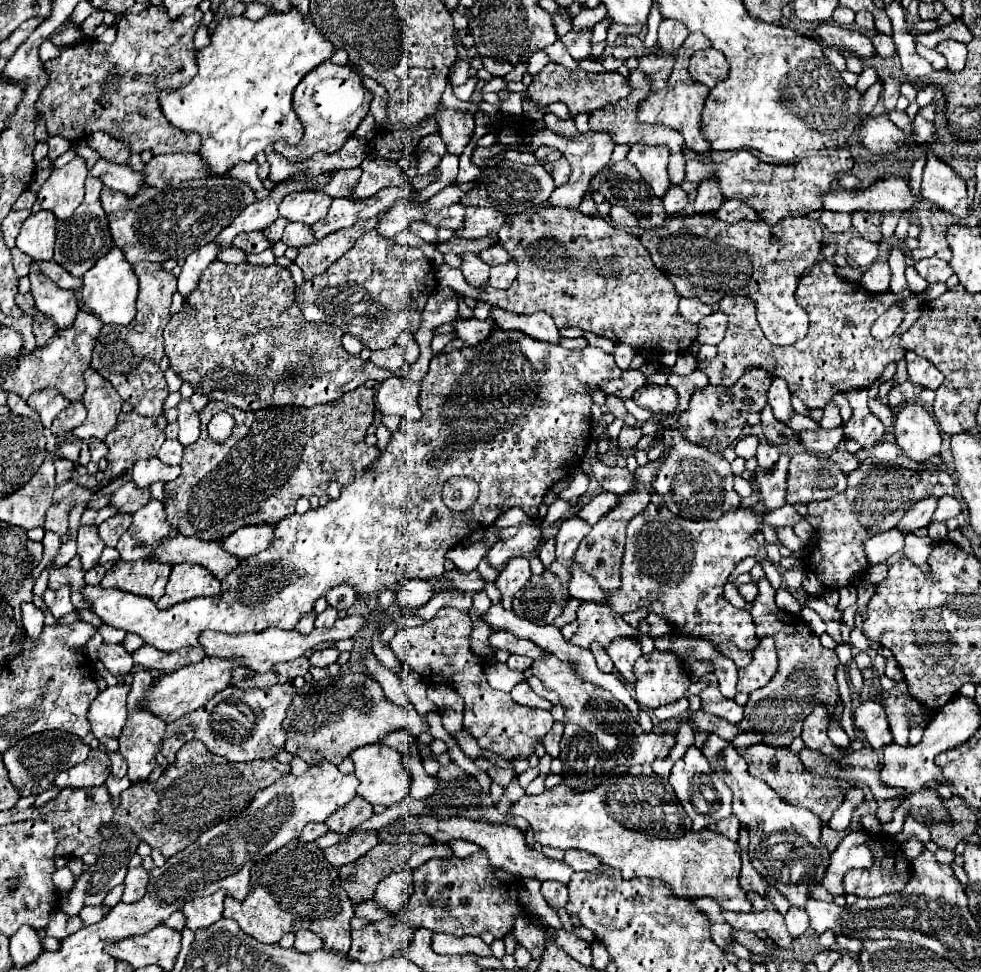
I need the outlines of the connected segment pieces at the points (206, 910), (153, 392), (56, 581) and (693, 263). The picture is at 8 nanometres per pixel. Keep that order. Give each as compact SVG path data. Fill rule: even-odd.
M218 890L212 896L204 896L204 898L190 900L188 904L184 904L182 912L186 918L186 926L192 932L196 932L200 928L208 928L214 922L218 922L222 918L224 898L226 898L226 894L222 890Z
M138 262L132 268L140 280L140 292L136 300L138 314L128 326L102 324L92 350L92 368L104 376L120 394L120 398L130 402L138 414L162 416L164 402L170 394L164 372L160 370L160 360L164 358L162 330L170 320L170 302L176 292L176 276L162 270L162 264L156 262Z
M50 568L50 584L48 588L50 590L60 590L62 586L70 586L70 592L72 592L72 604L78 608L78 610L86 610L88 608L88 602L84 600L82 596L82 588L86 586L84 584L84 570L82 568Z
M708 214L674 216L660 228L640 230L638 240L680 296L698 298L712 306L724 296L742 294L758 304L758 324L772 344L788 346L806 336L810 320L794 300L794 292L800 276L820 256L822 226L818 220L788 216L770 228L764 222L748 220L724 226L722 222L710 222ZM772 236L776 236L776 244L768 244Z

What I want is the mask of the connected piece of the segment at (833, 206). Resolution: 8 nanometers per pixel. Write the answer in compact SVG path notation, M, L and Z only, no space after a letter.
M884 176L878 178L872 186L864 188L864 190L844 190L844 192L828 192L824 196L824 208L832 210L832 212L854 212L866 211L880 214L882 216L881 232L883 238L892 236L896 230L900 216L904 214L904 210L908 210L914 202L918 200L918 196L912 194L912 186L910 180L904 176Z

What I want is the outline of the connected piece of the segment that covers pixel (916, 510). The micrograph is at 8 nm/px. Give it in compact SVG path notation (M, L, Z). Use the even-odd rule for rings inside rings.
M926 496L924 500L916 502L902 518L902 522L898 524L898 528L906 530L906 532L914 532L918 528L926 528L932 522L934 510L938 506L938 498L936 496Z

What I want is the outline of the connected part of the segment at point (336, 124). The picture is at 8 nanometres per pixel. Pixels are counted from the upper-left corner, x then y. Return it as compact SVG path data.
M328 60L320 64L320 68L308 72L294 92L294 110L304 124L304 138L296 146L278 146L274 150L286 156L290 162L302 162L316 152L334 154L344 146L344 142L354 134L358 124L366 118L370 102L372 94L368 88L362 86L360 74L348 64L336 66Z

